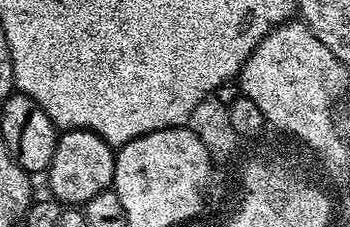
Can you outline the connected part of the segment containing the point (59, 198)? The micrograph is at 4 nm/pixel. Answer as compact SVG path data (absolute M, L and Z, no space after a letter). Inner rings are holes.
M63 130L55 146L45 179L51 185L50 197L67 208L82 207L102 190L112 189L115 180L116 151L92 130Z

